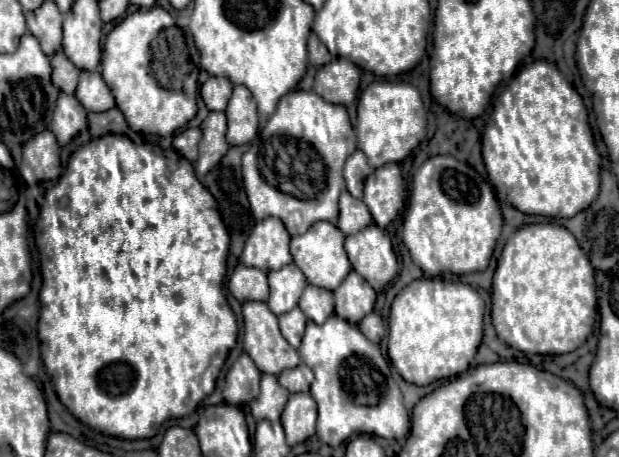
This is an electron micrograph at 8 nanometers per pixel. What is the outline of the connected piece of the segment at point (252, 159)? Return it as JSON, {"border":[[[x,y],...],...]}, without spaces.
{"border":[[[292,90],[280,100],[274,116],[290,116],[290,118],[284,118],[284,126],[282,126],[282,128],[286,128],[286,136],[308,142],[320,158],[304,160],[310,166],[310,174],[308,174],[310,182],[306,182],[306,186],[302,188],[302,194],[306,194],[306,196],[298,198],[292,194],[284,194],[270,182],[266,182],[266,178],[260,174],[260,166],[258,166],[258,156],[260,156],[258,142],[254,142],[250,146],[250,150],[242,156],[242,178],[244,178],[244,188],[246,188],[246,196],[248,196],[254,218],[264,220],[268,216],[276,216],[284,222],[290,236],[304,234],[314,222],[320,222],[320,220],[336,224],[338,196],[346,188],[344,178],[342,178],[342,168],[344,168],[346,158],[356,150],[356,132],[350,124],[346,108],[340,104],[324,102],[324,98],[320,98],[316,92]]]}

